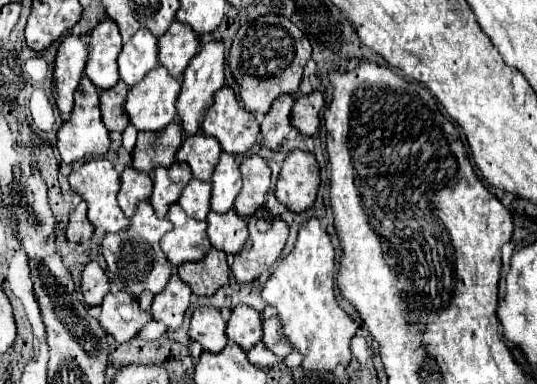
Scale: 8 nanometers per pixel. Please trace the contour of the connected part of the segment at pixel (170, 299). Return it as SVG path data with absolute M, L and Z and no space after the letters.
M174 274L166 288L158 296L154 296L151 306L152 318L164 322L168 328L180 328L184 312L190 306L190 296L190 288L180 280L178 274Z

